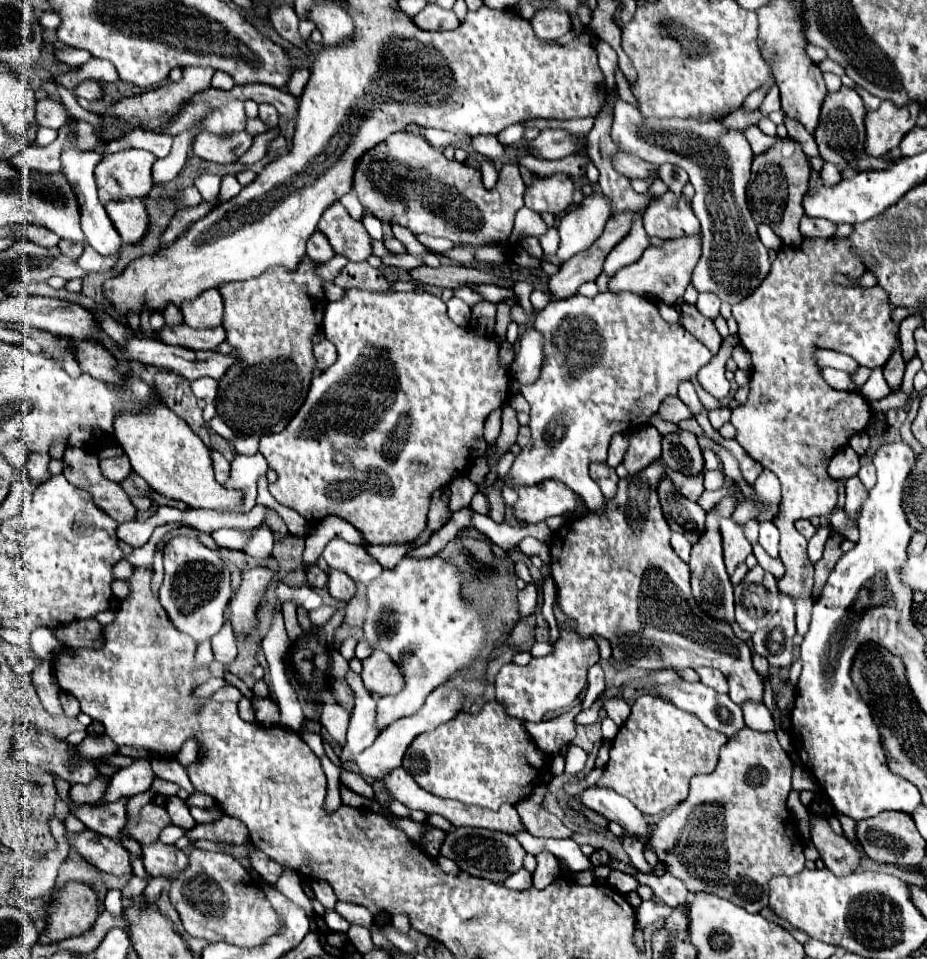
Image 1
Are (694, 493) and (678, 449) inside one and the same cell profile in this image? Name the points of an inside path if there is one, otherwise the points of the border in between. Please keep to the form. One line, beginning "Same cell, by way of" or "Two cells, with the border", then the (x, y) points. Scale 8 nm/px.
Two cells, with the border (666, 469), (670, 468), (672, 471), (677, 471), (678, 473), (683, 473), (687, 476), (698, 476), (703, 474)

